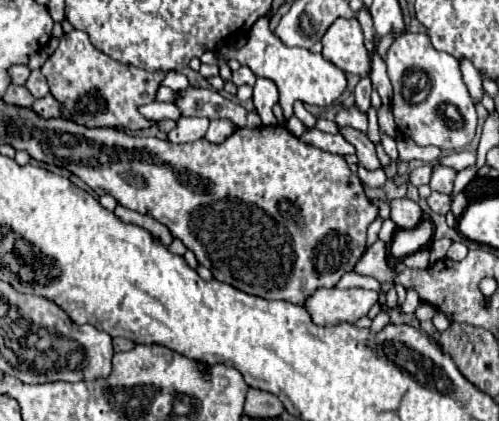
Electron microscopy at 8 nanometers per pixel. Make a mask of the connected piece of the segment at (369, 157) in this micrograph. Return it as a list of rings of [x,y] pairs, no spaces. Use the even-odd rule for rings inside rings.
[[[341,128],[343,136],[355,146],[357,150],[357,158],[359,158],[359,166],[367,168],[367,170],[377,170],[381,168],[379,164],[379,158],[375,154],[375,144],[367,138],[365,132],[357,132],[353,128]]]

